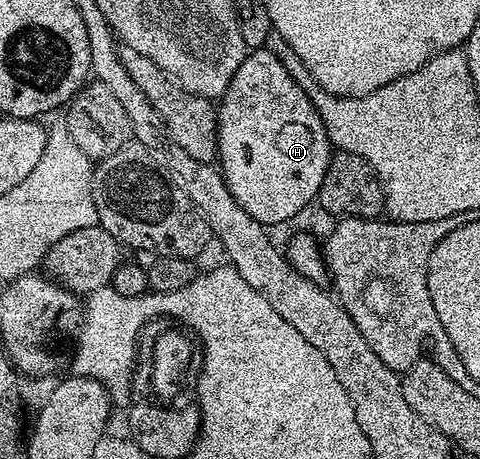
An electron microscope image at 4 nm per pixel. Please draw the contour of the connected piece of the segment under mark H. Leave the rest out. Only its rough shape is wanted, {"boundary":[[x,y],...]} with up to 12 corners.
{"boundary":[[265,48],[217,105],[217,167],[256,222],[318,198],[332,145]]}

